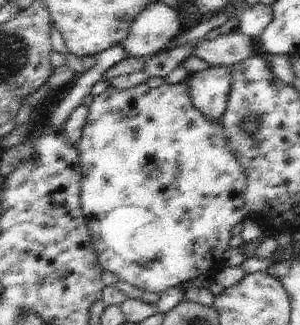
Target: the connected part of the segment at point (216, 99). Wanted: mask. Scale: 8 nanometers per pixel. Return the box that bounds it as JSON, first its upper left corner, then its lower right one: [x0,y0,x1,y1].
[188,66,232,122]

